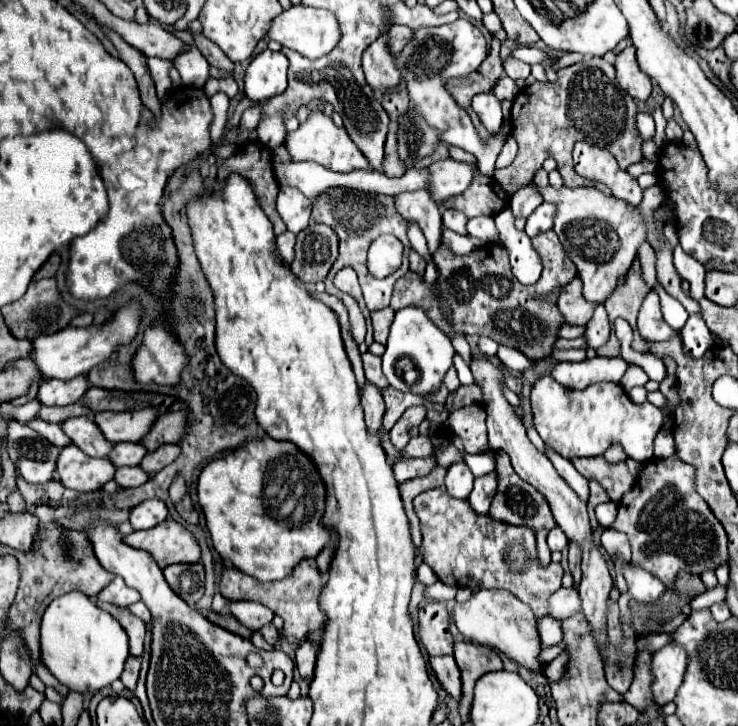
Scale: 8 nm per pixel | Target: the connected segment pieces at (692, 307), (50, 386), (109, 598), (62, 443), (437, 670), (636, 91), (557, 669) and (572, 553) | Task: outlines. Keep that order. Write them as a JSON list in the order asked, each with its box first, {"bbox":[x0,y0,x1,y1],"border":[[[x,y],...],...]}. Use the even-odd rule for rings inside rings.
[{"bbox":[656,237,700,313],"border":[[[662,237],[662,251],[656,253],[656,257],[658,257],[658,259],[656,259],[658,281],[662,283],[662,287],[666,289],[666,293],[672,295],[672,297],[676,297],[676,299],[688,309],[688,313],[700,313],[698,303],[696,303],[694,299],[690,299],[688,295],[684,295],[682,289],[680,289],[680,275],[676,273],[676,269],[674,269],[674,265],[672,265],[672,249],[670,249],[670,245],[664,241],[664,237]]]},{"bbox":[38,375,88,405],"border":[[[78,375],[70,381],[62,379],[44,379],[38,389],[38,401],[42,405],[70,405],[82,399],[84,391],[88,389],[88,379],[84,375]]]},{"bbox":[98,577,140,607],"border":[[[116,577],[108,587],[104,587],[98,597],[98,601],[106,601],[106,603],[114,603],[120,607],[128,607],[132,603],[136,603],[140,599],[140,593],[136,589],[130,589],[122,577]]]},{"bbox":[28,419,70,447],"border":[[[32,419],[28,425],[30,425],[36,433],[40,433],[44,439],[48,439],[52,445],[56,445],[56,447],[66,447],[66,445],[70,445],[70,439],[62,433],[60,425],[50,425],[50,423],[38,421],[38,419]]]},{"bbox":[428,655,462,701],"border":[[[452,655],[446,657],[430,657],[428,659],[432,673],[440,681],[442,689],[456,701],[462,699],[462,681],[460,681],[460,669]]]},{"bbox":[616,45,652,101],"border":[[[630,45],[616,55],[616,79],[620,87],[636,101],[646,101],[652,91],[650,77],[640,69],[636,61],[636,49]]]},{"bbox":[544,653,566,683],"border":[[[560,653],[554,661],[550,661],[546,667],[544,667],[544,677],[552,683],[556,681],[560,675],[562,675],[562,665],[566,665],[566,653]]]},{"bbox":[568,543,580,589],"border":[[[574,543],[568,545],[568,567],[570,567],[570,573],[574,577],[574,589],[578,589],[578,583],[580,583],[580,553],[578,553],[578,547]]]}]

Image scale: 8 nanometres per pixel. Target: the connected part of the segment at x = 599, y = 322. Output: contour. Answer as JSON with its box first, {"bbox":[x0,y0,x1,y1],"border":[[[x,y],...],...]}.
{"bbox":[584,305,610,347],"border":[[[598,305],[594,309],[592,319],[586,325],[586,331],[584,331],[586,347],[600,347],[600,345],[604,345],[608,341],[608,335],[610,335],[610,321],[608,321],[608,315],[606,315],[604,307]]]}

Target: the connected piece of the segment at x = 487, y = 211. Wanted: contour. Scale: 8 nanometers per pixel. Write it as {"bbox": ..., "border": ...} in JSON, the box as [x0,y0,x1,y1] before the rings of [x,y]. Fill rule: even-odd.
{"bbox":[446,169,510,217],"border":[[[478,169],[474,171],[474,181],[466,189],[466,193],[458,195],[454,201],[446,201],[448,209],[462,211],[466,217],[478,217],[478,215],[498,215],[502,209],[506,209],[510,203],[510,195],[500,189],[500,185],[484,177]]]}

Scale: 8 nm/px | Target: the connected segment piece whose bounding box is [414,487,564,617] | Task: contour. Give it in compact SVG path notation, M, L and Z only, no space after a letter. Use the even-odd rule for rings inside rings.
M444 487L432 489L432 491L424 491L414 499L414 511L420 519L420 531L422 531L422 545L416 549L416 555L428 563L432 567L432 571L438 575L438 579L442 583L448 585L458 585L458 587L474 587L476 583L480 583L480 587L484 589L506 589L512 595L516 595L520 601L524 601L526 605L532 607L536 617L544 617L546 615L546 599L550 597L550 593L554 593L558 587L562 587L562 565L560 563L551 562L546 567L540 567L536 561L536 537L534 531L526 525L506 525L502 521L494 521L488 515L478 517L472 509L468 501L454 501L452 497L448 497ZM520 547L526 553L524 563L514 563L512 559L512 549Z

